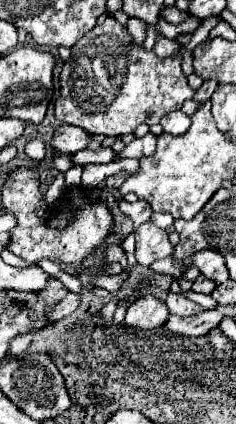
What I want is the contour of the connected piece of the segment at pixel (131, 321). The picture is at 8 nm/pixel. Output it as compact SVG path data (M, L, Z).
M143 295L127 309L125 325L131 329L155 329L163 325L167 317L169 317L169 309L161 299L153 295Z

